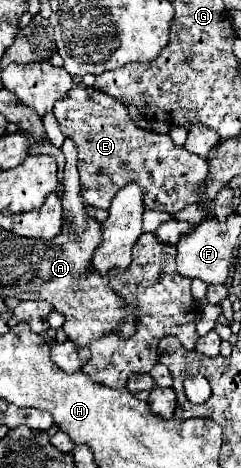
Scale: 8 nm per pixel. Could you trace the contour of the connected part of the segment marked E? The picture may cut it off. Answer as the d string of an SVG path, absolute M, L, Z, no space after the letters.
M75 85L69 97L57 101L53 107L59 129L65 137L73 139L79 153L79 175L81 175L81 197L85 203L107 209L109 201L127 183L137 183L143 189L145 209L177 213L191 203L207 203L205 179L207 161L185 147L175 145L169 135L161 135L149 129L137 127L121 101L87 87Z

